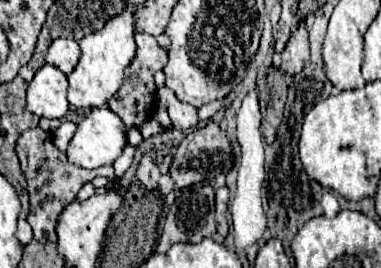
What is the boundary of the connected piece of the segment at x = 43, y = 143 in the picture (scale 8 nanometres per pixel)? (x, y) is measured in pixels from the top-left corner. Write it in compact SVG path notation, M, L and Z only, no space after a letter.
M32 128L26 130L18 144L16 144L16 152L20 158L20 166L22 172L28 180L28 194L30 194L30 214L28 214L28 224L32 226L34 238L38 242L56 242L56 232L54 232L54 224L58 220L58 212L62 212L62 208L76 198L78 190L84 186L84 182L94 180L96 176L106 176L108 180L114 180L114 170L112 168L96 168L86 172L84 168L78 168L74 164L68 162L66 154L60 152L54 142L52 136L48 132L44 132L42 128Z

